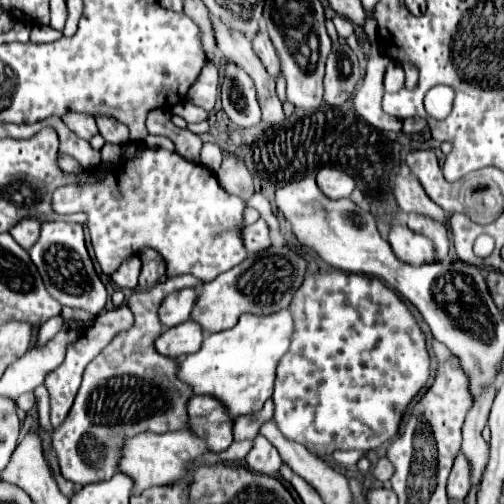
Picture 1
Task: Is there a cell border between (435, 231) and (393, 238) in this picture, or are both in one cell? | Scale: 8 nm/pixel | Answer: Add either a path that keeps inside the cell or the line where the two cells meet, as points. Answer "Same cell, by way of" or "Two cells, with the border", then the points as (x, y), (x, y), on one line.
Two cells, with the border (405, 222), (412, 231), (424, 235), (424, 237), (431, 240), (432, 245), (435, 247), (435, 254), (438, 256), (437, 261)

